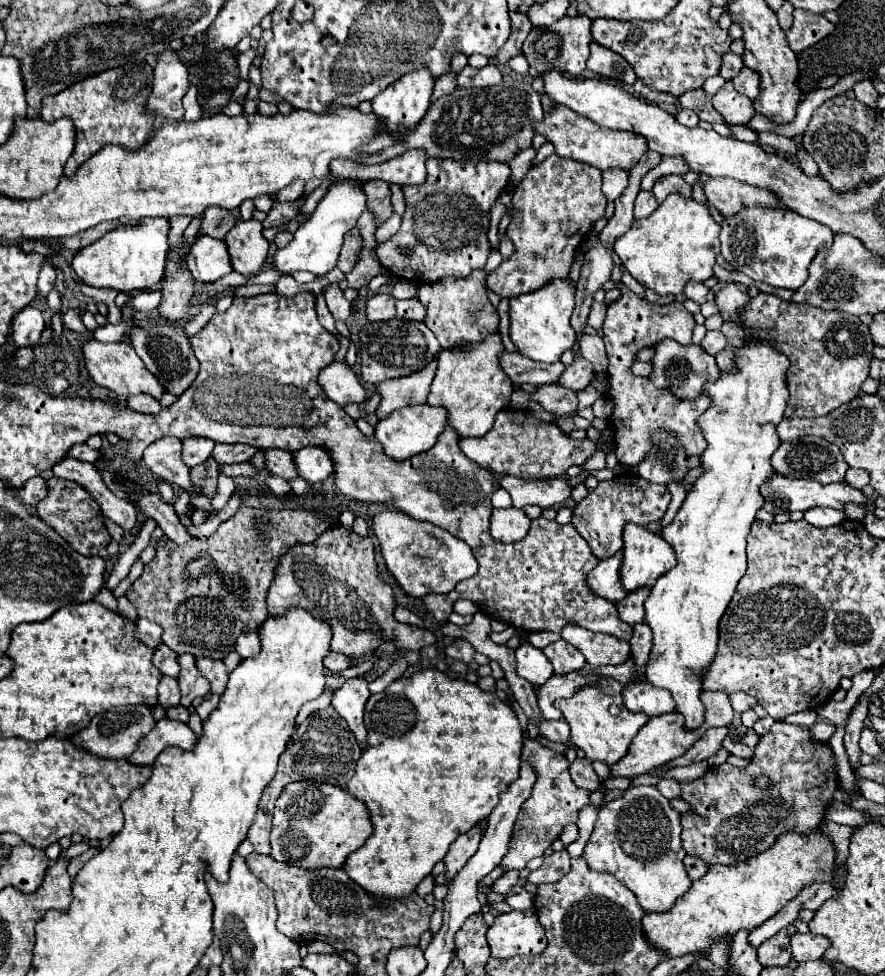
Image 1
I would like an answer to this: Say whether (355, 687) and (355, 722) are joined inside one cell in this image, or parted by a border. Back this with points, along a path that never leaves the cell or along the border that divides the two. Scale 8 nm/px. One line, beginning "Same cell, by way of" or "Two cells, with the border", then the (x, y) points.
Same cell, by way of (350, 692), (352, 722)

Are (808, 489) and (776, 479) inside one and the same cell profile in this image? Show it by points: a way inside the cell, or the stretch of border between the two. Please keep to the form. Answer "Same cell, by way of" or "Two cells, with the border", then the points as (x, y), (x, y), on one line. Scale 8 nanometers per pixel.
Same cell, by way of (806, 491)

